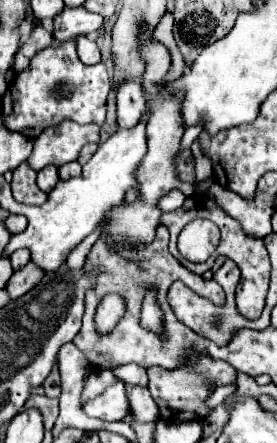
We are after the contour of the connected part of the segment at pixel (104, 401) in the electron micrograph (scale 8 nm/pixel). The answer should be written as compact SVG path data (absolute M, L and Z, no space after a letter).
M122 382L108 386L104 394L100 394L98 398L84 404L84 412L92 418L100 418L100 420L108 420L108 422L122 420L124 416L130 414L130 402L126 396L126 386Z

